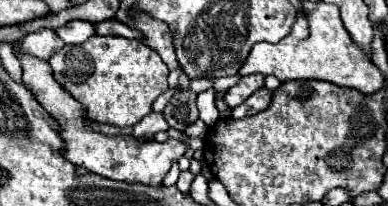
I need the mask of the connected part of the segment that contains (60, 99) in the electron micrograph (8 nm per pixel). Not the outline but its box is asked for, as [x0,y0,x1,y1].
[19,56,187,186]

